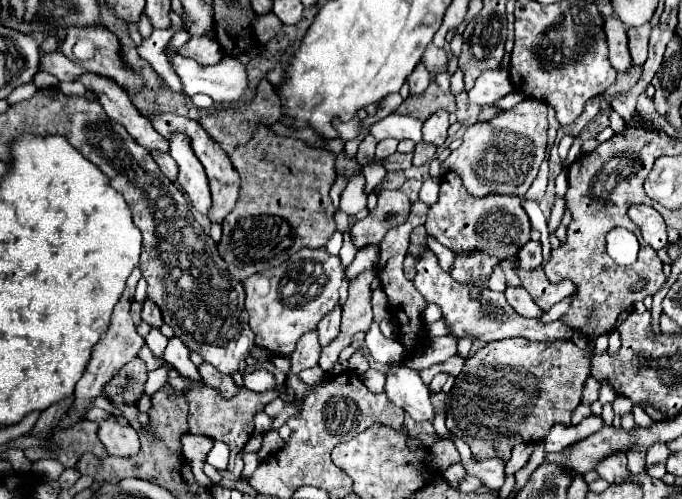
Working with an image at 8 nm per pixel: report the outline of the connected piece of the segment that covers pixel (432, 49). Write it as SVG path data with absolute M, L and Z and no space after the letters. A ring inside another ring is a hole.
M431 43L431 45L425 49L423 63L429 67L429 71L435 71L437 67L441 67L441 65L447 63L447 55L445 55L445 51L437 49L437 47Z

